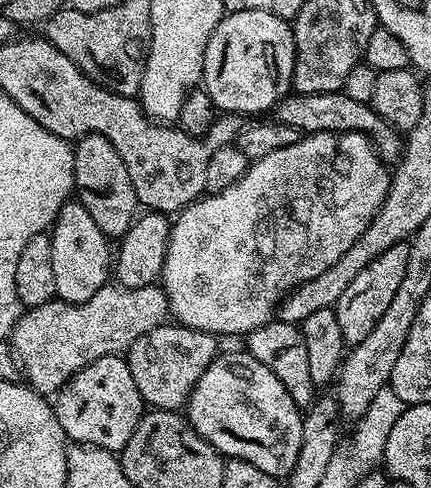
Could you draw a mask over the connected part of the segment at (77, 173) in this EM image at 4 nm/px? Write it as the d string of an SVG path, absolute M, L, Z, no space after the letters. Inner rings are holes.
M90 132L75 141L72 150L72 178L75 199L86 206L86 210L90 210L90 218L98 222L98 230L102 230L102 234L109 238L124 236L138 215L138 201L134 185L130 183L130 174L126 171L126 162L118 158L118 150L110 146L105 136Z

